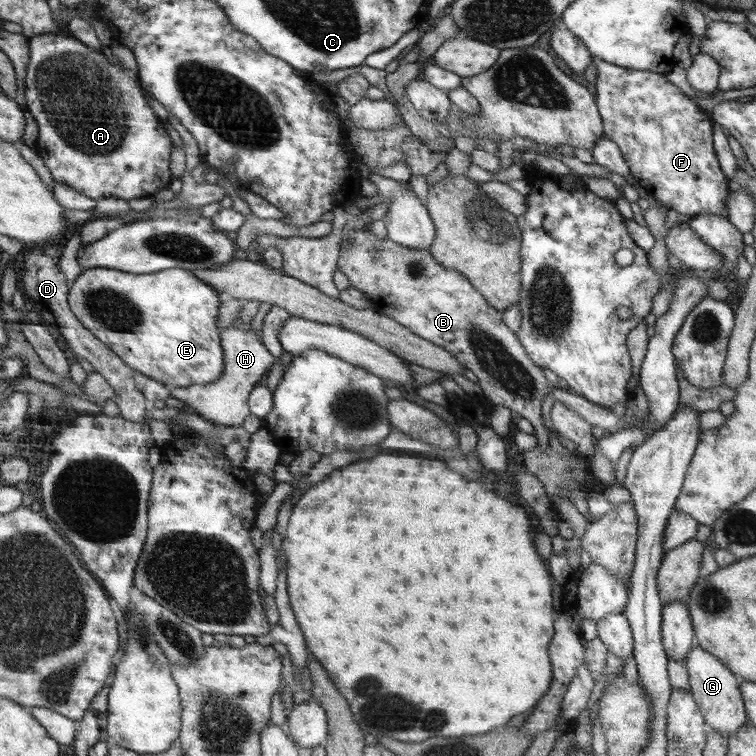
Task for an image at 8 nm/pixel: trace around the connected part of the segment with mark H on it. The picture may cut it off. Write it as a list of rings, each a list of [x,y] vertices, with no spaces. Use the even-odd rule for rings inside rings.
[[[236,313],[234,323],[228,325],[222,334],[222,348],[224,350],[224,373],[212,384],[194,384],[188,387],[170,388],[170,396],[182,400],[185,409],[195,412],[215,425],[242,426],[244,418],[250,416],[248,410],[248,396],[256,384],[264,378],[264,374],[270,370],[274,362],[279,363],[278,358],[266,350],[267,346],[249,327],[244,331],[238,327],[240,314]]]

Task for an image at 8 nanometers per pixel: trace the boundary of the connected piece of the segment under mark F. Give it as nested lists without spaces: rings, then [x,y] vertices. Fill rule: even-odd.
[[[594,60],[598,79],[595,81],[599,113],[602,114],[604,132],[622,152],[630,167],[631,175],[638,180],[658,204],[682,215],[714,214],[728,217],[727,201],[730,196],[728,178],[718,166],[713,148],[712,118],[701,110],[678,86],[667,80],[664,73],[636,71],[610,64],[605,60]]]

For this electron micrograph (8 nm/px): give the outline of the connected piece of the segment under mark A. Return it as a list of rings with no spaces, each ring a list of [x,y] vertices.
[[[44,33],[28,41],[30,61],[26,65],[26,108],[38,123],[39,136],[34,145],[50,169],[53,180],[71,186],[76,192],[95,200],[102,196],[115,196],[122,200],[150,197],[160,188],[169,188],[170,152],[172,142],[166,134],[166,126],[148,106],[140,88],[136,86],[137,74],[125,68],[124,63],[114,56],[119,64],[88,44],[69,34]]]

